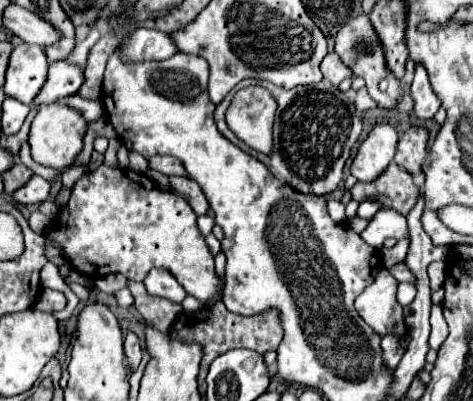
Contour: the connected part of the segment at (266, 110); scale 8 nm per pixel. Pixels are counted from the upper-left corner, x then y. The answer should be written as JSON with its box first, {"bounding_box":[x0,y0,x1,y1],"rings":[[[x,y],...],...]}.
{"bounding_box":[227,86,275,154],"rings":[[[249,86],[233,98],[227,110],[229,128],[253,150],[269,154],[273,138],[273,116],[275,116],[275,100],[269,92],[257,86]]]}

